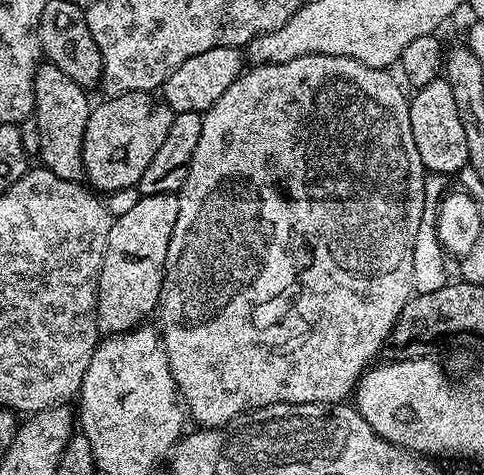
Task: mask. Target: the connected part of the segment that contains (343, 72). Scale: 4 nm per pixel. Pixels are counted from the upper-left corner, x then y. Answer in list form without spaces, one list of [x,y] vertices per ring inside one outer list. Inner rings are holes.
[[[308,53],[308,54],[307,54],[307,55],[303,55],[303,56],[302,56],[302,57],[296,57],[296,58],[295,58],[295,59],[291,59],[291,60],[290,60],[290,61],[288,61],[288,62],[287,62],[287,63],[275,63],[275,64],[274,64],[274,65],[253,65],[253,66],[252,66],[252,67],[249,67],[249,68],[246,68],[246,69],[245,69],[245,70],[244,70],[244,72],[242,72],[242,74],[241,74],[241,76],[240,76],[240,77],[237,77],[237,78],[236,78],[236,79],[235,79],[235,83],[231,83],[231,87],[227,87],[227,91],[223,91],[223,96],[222,96],[222,97],[221,97],[221,98],[219,98],[219,103],[215,103],[215,104],[214,104],[214,105],[212,105],[212,106],[211,106],[211,108],[210,108],[210,109],[209,109],[209,110],[208,110],[208,111],[207,111],[207,112],[206,112],[206,113],[204,113],[204,114],[203,114],[203,131],[202,131],[202,133],[200,133],[200,135],[199,135],[199,147],[195,147],[195,155],[194,155],[194,156],[193,156],[193,158],[192,158],[192,159],[191,159],[191,167],[190,167],[190,168],[189,168],[189,170],[188,170],[188,171],[187,171],[187,183],[183,183],[183,187],[182,187],[182,188],[181,188],[181,192],[180,192],[180,194],[179,194],[179,219],[175,219],[175,231],[171,231],[171,247],[167,247],[167,263],[166,263],[166,264],[165,264],[165,274],[164,274],[164,275],[163,275],[163,287],[162,287],[162,288],[161,288],[161,294],[160,294],[160,295],[159,295],[159,303],[158,303],[158,304],[157,304],[157,308],[156,308],[156,310],[155,310],[155,325],[156,325],[156,328],[157,328],[157,329],[158,329],[158,330],[159,330],[159,332],[160,332],[160,334],[161,334],[161,342],[162,342],[162,343],[163,343],[163,347],[164,347],[164,348],[165,348],[165,354],[166,354],[166,355],[167,355],[167,359],[168,359],[168,360],[169,360],[169,366],[170,366],[170,367],[171,367],[171,375],[172,375],[172,376],[173,376],[173,378],[174,378],[174,379],[175,379],[175,383],[176,383],[176,384],[177,384],[177,392],[178,392],[178,393],[180,393],[180,394],[181,394],[181,400],[182,400],[182,402],[183,402],[183,404],[184,404],[184,406],[185,406],[185,408],[186,408],[186,410],[187,410],[187,413],[188,413],[188,416],[189,416],[189,417],[190,417],[190,418],[192,418],[192,420],[193,420],[193,417],[194,417],[194,419],[195,419],[195,420],[197,420],[197,421],[198,421],[198,422],[197,422],[197,423],[196,423],[196,424],[197,424],[197,425],[198,425],[198,426],[201,426],[201,427],[204,427],[204,428],[206,428],[206,429],[214,429],[214,428],[215,428],[215,427],[219,427],[219,426],[220,426],[220,425],[225,425],[225,424],[226,424],[226,423],[227,423],[227,422],[229,422],[229,421],[230,421],[230,420],[231,420],[231,419],[232,419],[232,417],[237,417],[237,416],[239,416],[239,414],[241,414],[241,413],[246,413],[246,411],[247,411],[247,410],[248,410],[248,409],[258,409],[258,408],[259,408],[259,407],[267,407],[267,406],[268,406],[268,405],[336,405],[336,404],[338,404],[338,403],[341,403],[341,402],[344,402],[344,401],[345,401],[345,400],[346,400],[346,398],[348,398],[348,397],[345,397],[345,396],[347,396],[347,395],[348,395],[348,393],[349,393],[349,396],[350,396],[350,393],[351,393],[351,392],[352,392],[352,391],[353,391],[353,390],[354,390],[354,387],[355,387],[355,382],[356,382],[356,380],[357,380],[357,378],[358,378],[358,377],[360,377],[360,376],[361,376],[361,374],[362,374],[362,373],[364,373],[364,372],[365,372],[365,370],[366,370],[366,369],[368,369],[368,368],[370,368],[370,365],[371,365],[371,362],[372,362],[372,361],[373,361],[373,360],[374,360],[374,358],[373,358],[373,359],[372,359],[372,357],[373,357],[373,356],[375,356],[375,355],[376,355],[376,353],[377,353],[377,352],[379,352],[379,351],[380,351],[380,349],[381,349],[381,348],[383,348],[383,347],[384,347],[384,345],[385,345],[385,340],[387,340],[387,339],[388,339],[388,337],[389,337],[389,332],[390,332],[390,333],[391,333],[391,334],[392,334],[392,333],[393,333],[393,332],[394,332],[394,330],[396,330],[396,328],[397,328],[397,320],[398,320],[398,319],[399,319],[399,315],[400,315],[400,314],[401,314],[401,312],[402,312],[402,311],[403,311],[403,307],[404,307],[404,306],[405,306],[405,305],[406,305],[406,303],[408,303],[408,301],[409,301],[409,299],[410,299],[410,297],[412,297],[412,296],[414,296],[414,293],[415,293],[415,290],[414,290],[414,288],[413,288],[413,252],[414,252],[414,251],[415,251],[415,235],[419,235],[419,219],[423,219],[423,203],[424,203],[424,202],[425,202],[425,179],[426,179],[426,176],[427,176],[427,170],[426,170],[426,167],[425,167],[425,164],[424,164],[424,163],[423,163],[423,162],[421,162],[421,160],[420,160],[420,159],[419,159],[419,151],[418,151],[418,150],[417,150],[417,148],[416,148],[416,147],[415,147],[415,135],[411,135],[411,115],[410,115],[410,114],[409,114],[409,103],[410,103],[410,98],[409,98],[409,97],[408,97],[408,96],[407,96],[407,93],[406,93],[406,97],[405,97],[405,93],[404,93],[404,91],[403,91],[403,90],[401,90],[401,89],[400,89],[400,87],[399,87],[399,86],[397,86],[397,81],[398,81],[398,78],[397,78],[397,77],[396,77],[396,76],[394,76],[394,77],[395,77],[395,78],[393,78],[393,77],[392,77],[392,75],[391,75],[391,74],[392,74],[392,72],[389,72],[389,71],[386,71],[386,70],[383,70],[383,69],[376,69],[376,68],[375,68],[375,67],[367,67],[367,66],[366,66],[366,65],[364,65],[364,64],[363,64],[363,63],[359,63],[359,62],[358,62],[358,61],[356,61],[356,60],[355,60],[355,59],[351,59],[351,58],[350,58],[350,57],[340,57],[340,56],[339,56],[339,55],[323,55],[323,54],[322,54],[322,53]],[[211,157],[217,157],[217,213],[215,213],[215,207],[209,207],[209,203],[205,203],[205,201],[203,201],[203,203],[199,203],[199,199],[195,199],[195,195],[197,195],[197,193],[199,193],[199,191],[195,191],[195,187],[191,187],[191,185],[195,185],[195,183],[191,183],[191,181],[201,181],[201,183],[203,183],[203,169],[205,169],[205,163],[207,163],[207,159],[211,159]]]

